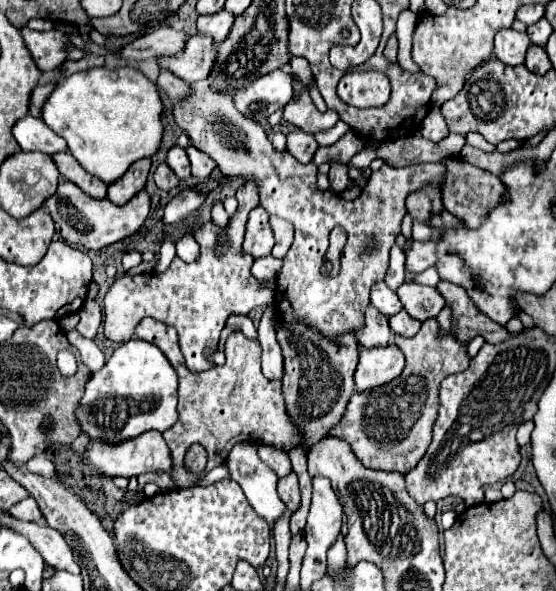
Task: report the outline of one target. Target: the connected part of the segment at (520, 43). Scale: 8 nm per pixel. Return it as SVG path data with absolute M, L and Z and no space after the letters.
M502 29L496 33L494 55L506 65L524 63L524 55L528 47L530 47L530 39L526 33L520 33L514 29Z

